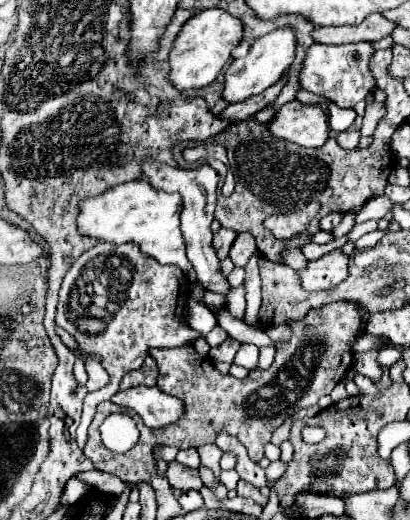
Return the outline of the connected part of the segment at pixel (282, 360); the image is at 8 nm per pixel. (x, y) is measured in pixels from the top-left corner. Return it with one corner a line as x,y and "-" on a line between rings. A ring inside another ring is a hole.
355,303
345,305
329,305
319,307
319,311
311,311
307,319
299,323
289,323
293,329
289,343
277,343
277,357
267,371
253,369
245,379
235,379
231,375
219,373
209,357
199,355
191,345
171,347
171,349
151,349
149,355
159,365
159,389
173,397
185,397
185,413
179,421
163,427
149,429
139,425
141,441
137,445
119,455
111,453
101,441
99,425
107,417
107,401
97,407
95,419
89,427
89,441
85,445
85,455
95,463
95,469
111,473
127,483
149,481
153,475
153,445
175,445
179,449
201,447
205,443
213,443
217,431
227,431
235,435
249,451
251,461
259,461
263,457
263,445
269,443
271,433
295,411
303,407
317,405
319,397
329,395
333,387
345,377
345,373
353,365
351,343
365,331
369,315
359,311
-
229,393
229,399
227,399
-
207,403
215,403
207,405

